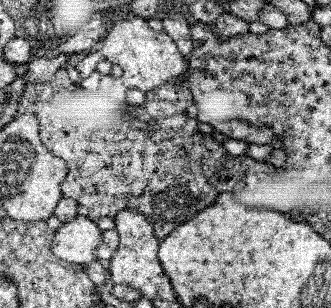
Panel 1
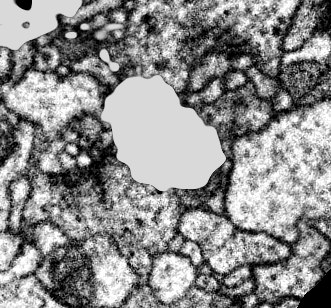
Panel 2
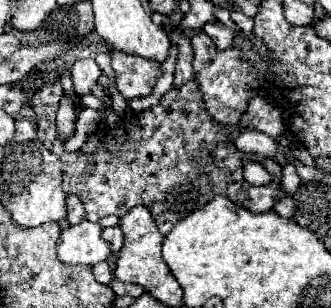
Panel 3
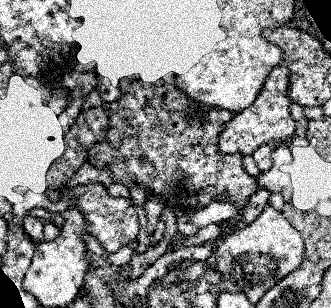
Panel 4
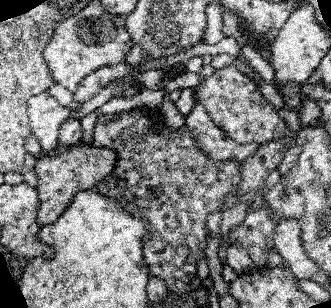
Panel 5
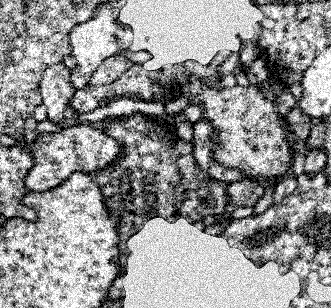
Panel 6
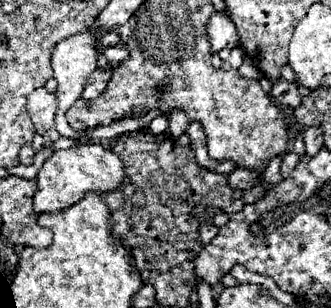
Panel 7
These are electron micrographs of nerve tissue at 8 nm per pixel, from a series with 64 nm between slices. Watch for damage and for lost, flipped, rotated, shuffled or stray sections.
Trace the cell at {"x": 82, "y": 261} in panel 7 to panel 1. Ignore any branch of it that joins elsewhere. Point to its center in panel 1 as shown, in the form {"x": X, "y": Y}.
{"x": 263, "y": 273}

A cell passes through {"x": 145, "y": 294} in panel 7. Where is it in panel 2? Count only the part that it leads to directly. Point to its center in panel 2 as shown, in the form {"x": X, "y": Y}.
{"x": 284, "y": 102}

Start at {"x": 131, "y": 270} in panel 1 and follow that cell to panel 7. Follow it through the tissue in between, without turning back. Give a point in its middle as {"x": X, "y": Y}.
{"x": 66, "y": 177}

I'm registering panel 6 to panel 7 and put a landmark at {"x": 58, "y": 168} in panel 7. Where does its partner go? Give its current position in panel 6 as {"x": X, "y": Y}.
{"x": 58, "y": 147}

